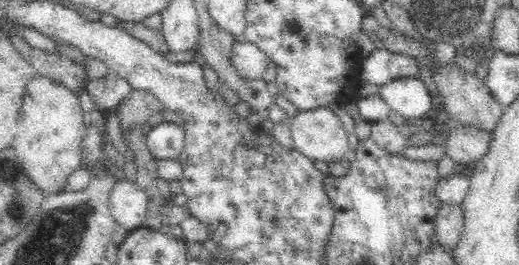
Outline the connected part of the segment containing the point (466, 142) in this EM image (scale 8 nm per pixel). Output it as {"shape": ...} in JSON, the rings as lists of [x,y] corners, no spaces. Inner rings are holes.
{"shape":[[[455,124],[446,132],[449,138],[443,146],[454,163],[478,161],[488,151],[491,142],[488,131]]]}

